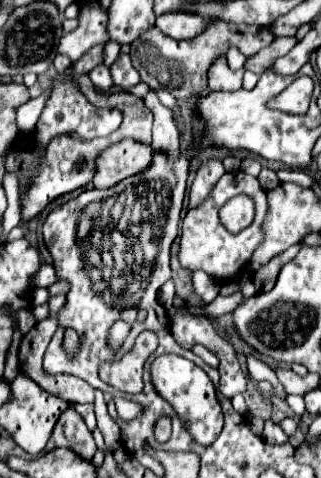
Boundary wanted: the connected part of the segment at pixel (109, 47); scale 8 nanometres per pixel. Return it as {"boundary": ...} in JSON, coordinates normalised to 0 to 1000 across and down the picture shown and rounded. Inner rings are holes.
{"boundary":[[[352,84],[327,92],[327,105],[321,105],[321,130],[327,130],[327,138],[346,138],[364,126],[371,100],[377,100],[377,92],[371,88],[352,88]]]}

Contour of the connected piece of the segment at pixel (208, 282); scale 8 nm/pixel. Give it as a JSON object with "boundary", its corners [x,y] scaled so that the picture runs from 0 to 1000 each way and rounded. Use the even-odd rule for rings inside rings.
{"boundary":[[[626,565],[601,573],[601,603],[607,603],[607,615],[620,615],[639,636],[657,636],[682,619],[682,590],[651,582]]]}

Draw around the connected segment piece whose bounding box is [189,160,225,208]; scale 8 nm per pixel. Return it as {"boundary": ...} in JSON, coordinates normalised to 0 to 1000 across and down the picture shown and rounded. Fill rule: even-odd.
{"boundary":[[[657,335],[632,351],[620,351],[589,406],[589,435],[614,435],[620,427],[632,427],[695,364],[701,364],[701,351],[682,335]]]}

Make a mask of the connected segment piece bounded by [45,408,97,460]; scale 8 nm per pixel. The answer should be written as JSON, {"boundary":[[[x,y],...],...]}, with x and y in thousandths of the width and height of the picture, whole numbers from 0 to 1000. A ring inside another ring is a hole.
{"boundary":[[[209,854],[190,866],[140,941],[165,941],[165,937],[190,937],[190,933],[221,937],[227,946],[240,946],[265,962],[290,958],[302,946],[302,929],[290,921],[290,908],[277,904],[271,887],[227,854]]]}

